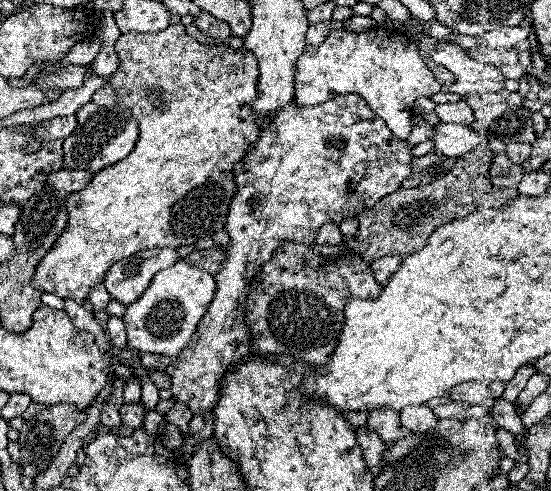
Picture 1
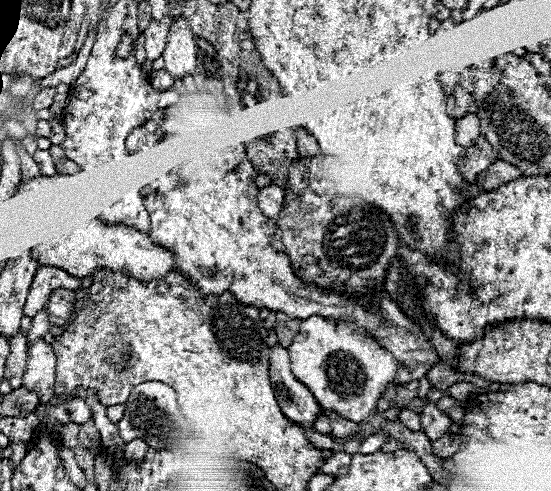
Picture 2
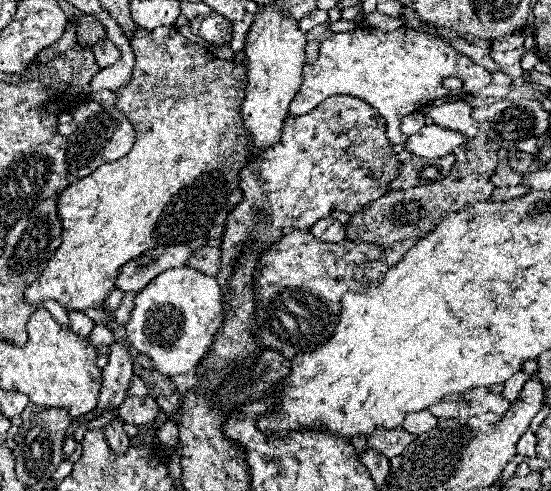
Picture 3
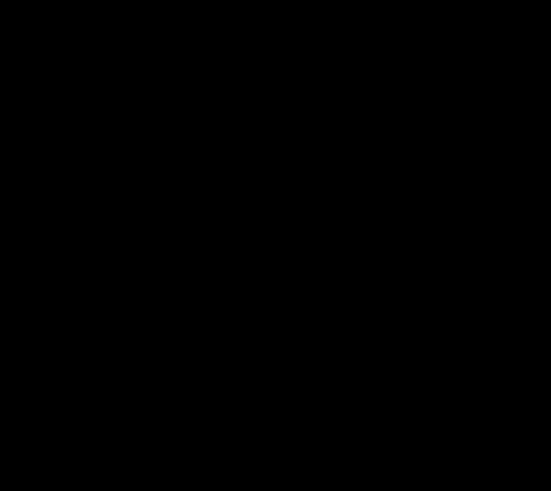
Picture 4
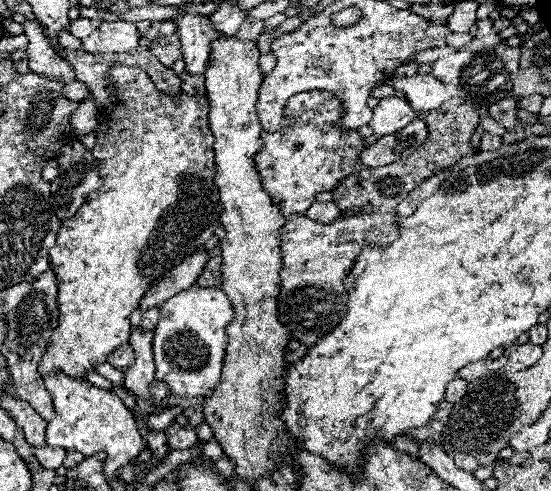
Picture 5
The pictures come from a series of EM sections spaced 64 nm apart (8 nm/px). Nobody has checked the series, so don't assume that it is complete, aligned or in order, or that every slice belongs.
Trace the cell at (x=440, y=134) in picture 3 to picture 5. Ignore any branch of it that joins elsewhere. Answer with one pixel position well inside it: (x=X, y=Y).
(x=394, y=112)

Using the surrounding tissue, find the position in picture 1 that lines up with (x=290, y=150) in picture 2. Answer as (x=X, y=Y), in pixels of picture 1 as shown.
(x=383, y=245)

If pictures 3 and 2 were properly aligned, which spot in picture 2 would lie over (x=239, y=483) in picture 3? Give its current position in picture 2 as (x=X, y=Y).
(x=518, y=329)

